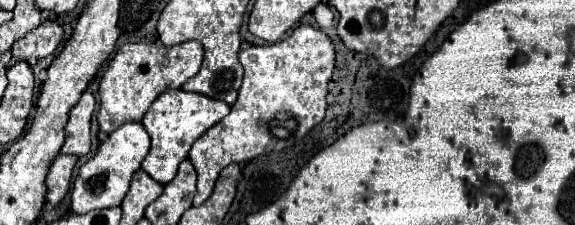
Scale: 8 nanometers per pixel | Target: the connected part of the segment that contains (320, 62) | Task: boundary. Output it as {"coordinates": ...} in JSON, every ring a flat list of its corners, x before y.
{"coordinates":[[300,25,294,33,272,45,248,45,240,51,244,81,238,101,230,113,194,141,188,159,198,173,194,205,202,205,220,175,230,163,250,161,268,151,282,151,306,135,324,119,328,81,334,71,334,45,310,25]]}

